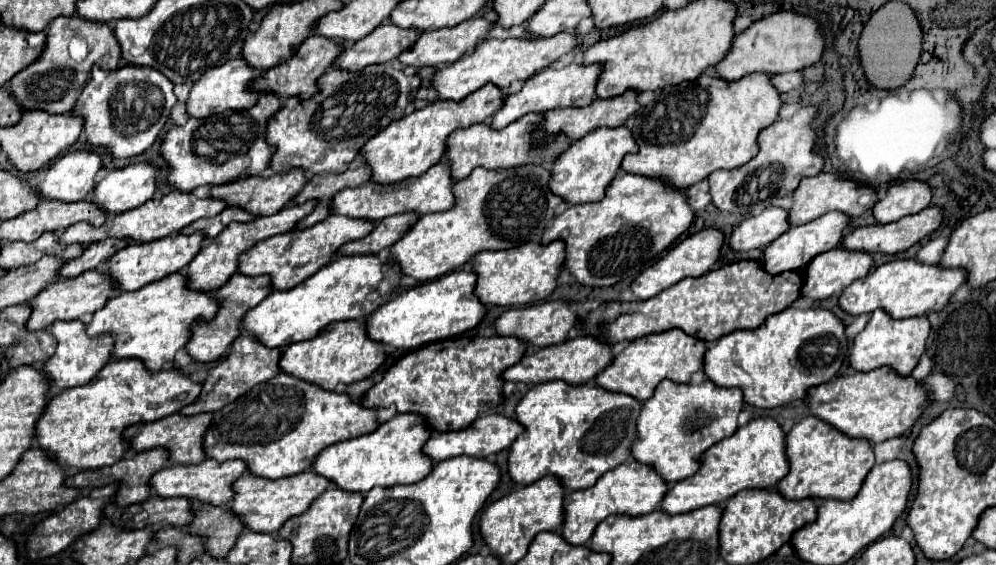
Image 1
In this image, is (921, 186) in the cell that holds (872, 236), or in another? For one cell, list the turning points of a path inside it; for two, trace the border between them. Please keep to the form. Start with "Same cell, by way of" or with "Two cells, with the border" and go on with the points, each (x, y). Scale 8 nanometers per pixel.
Two cells, with the border (878, 223), (886, 224), (899, 221), (902, 217), (915, 215), (923, 211), (931, 204)

